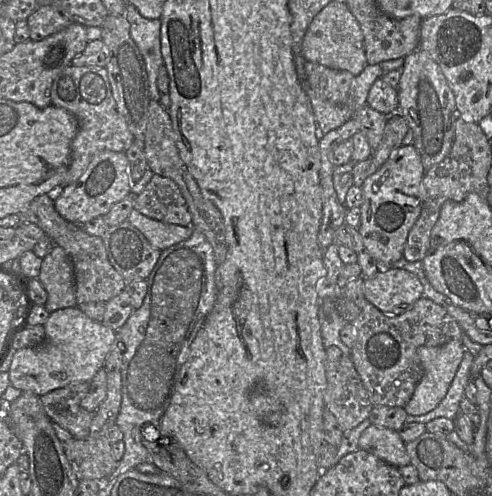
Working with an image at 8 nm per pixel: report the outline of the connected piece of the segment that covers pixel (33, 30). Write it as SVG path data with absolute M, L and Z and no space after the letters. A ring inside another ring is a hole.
M44 6L34 12L26 20L30 31L30 40L37 42L44 40L71 23L56 8L52 6Z

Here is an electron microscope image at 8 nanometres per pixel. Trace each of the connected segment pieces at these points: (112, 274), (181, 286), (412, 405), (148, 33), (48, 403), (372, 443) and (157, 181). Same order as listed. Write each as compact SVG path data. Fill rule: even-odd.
M48 195L36 197L18 215L21 223L37 225L55 246L66 251L73 264L78 305L94 301L107 302L124 290L125 281L109 262L102 238L87 234L82 228L83 224L73 224L62 218Z
M193 228L190 237L161 251L146 279L147 292L142 306L116 330L125 344L121 365L122 403L116 420L123 433L125 452L109 478L116 478L138 464L151 462L151 455L143 445L141 429L144 424L159 422L169 405L176 374L215 304L217 266L211 244L200 230Z
M461 340L417 349L424 373L404 408L408 415L424 415L441 403L455 378L465 351Z
M131 4L126 5L124 18L130 25L130 36L145 62L150 99L159 102L157 76L159 69L164 65L161 53L160 19L151 20L142 17Z
M90 382L71 383L40 396L45 413L51 421L59 424L77 439L84 439L89 435L94 418L94 412L81 406L89 388Z
M371 424L360 435L358 446L397 468L410 464L399 431Z
M154 174L136 197L133 208L164 223L190 226L192 216L178 185L168 177Z

